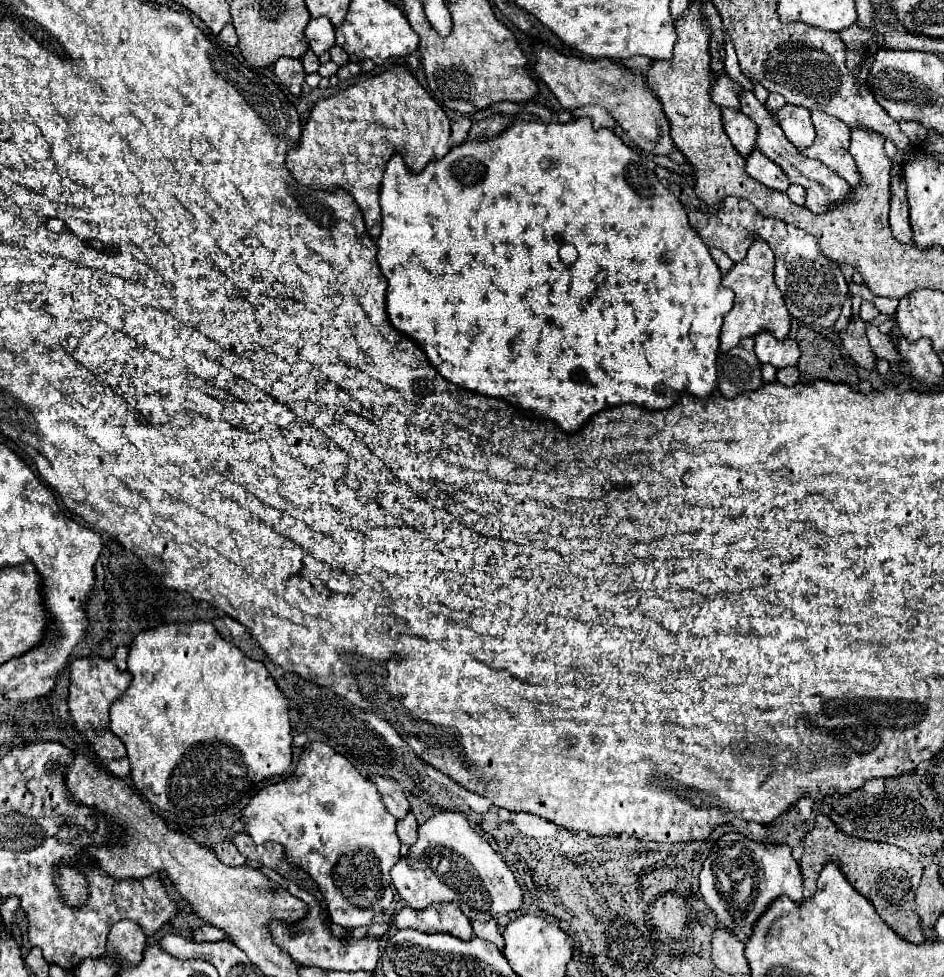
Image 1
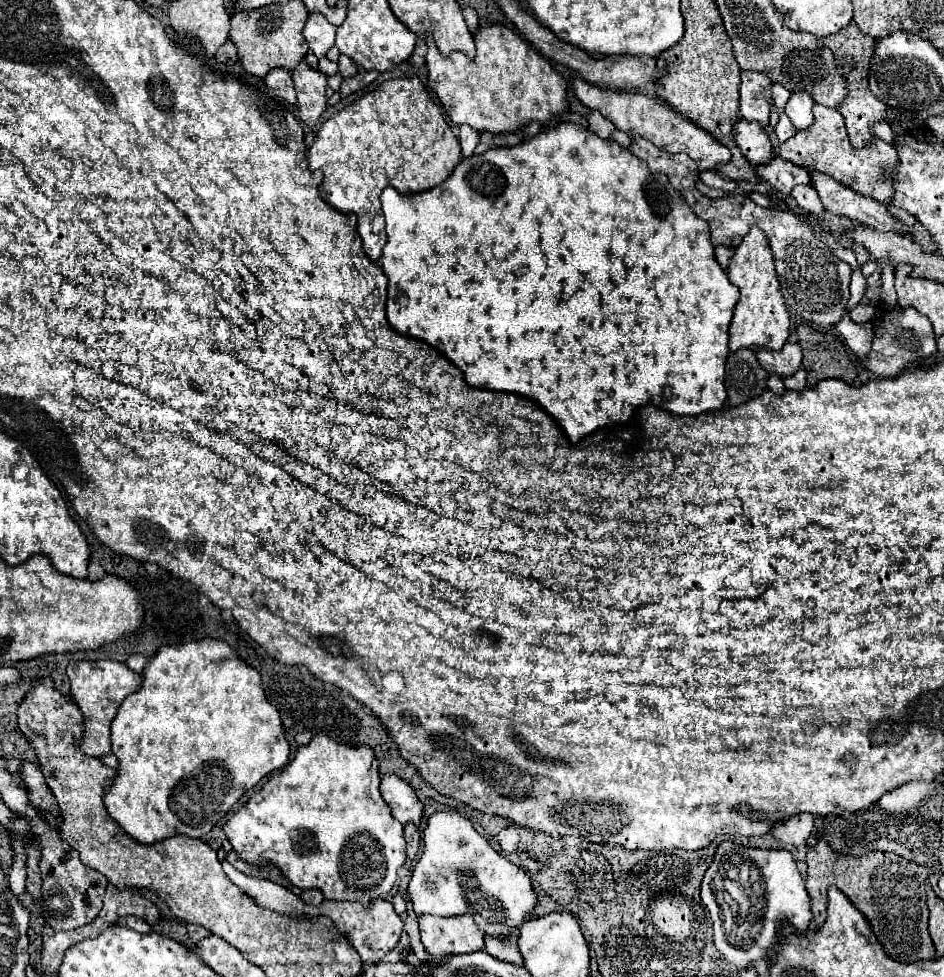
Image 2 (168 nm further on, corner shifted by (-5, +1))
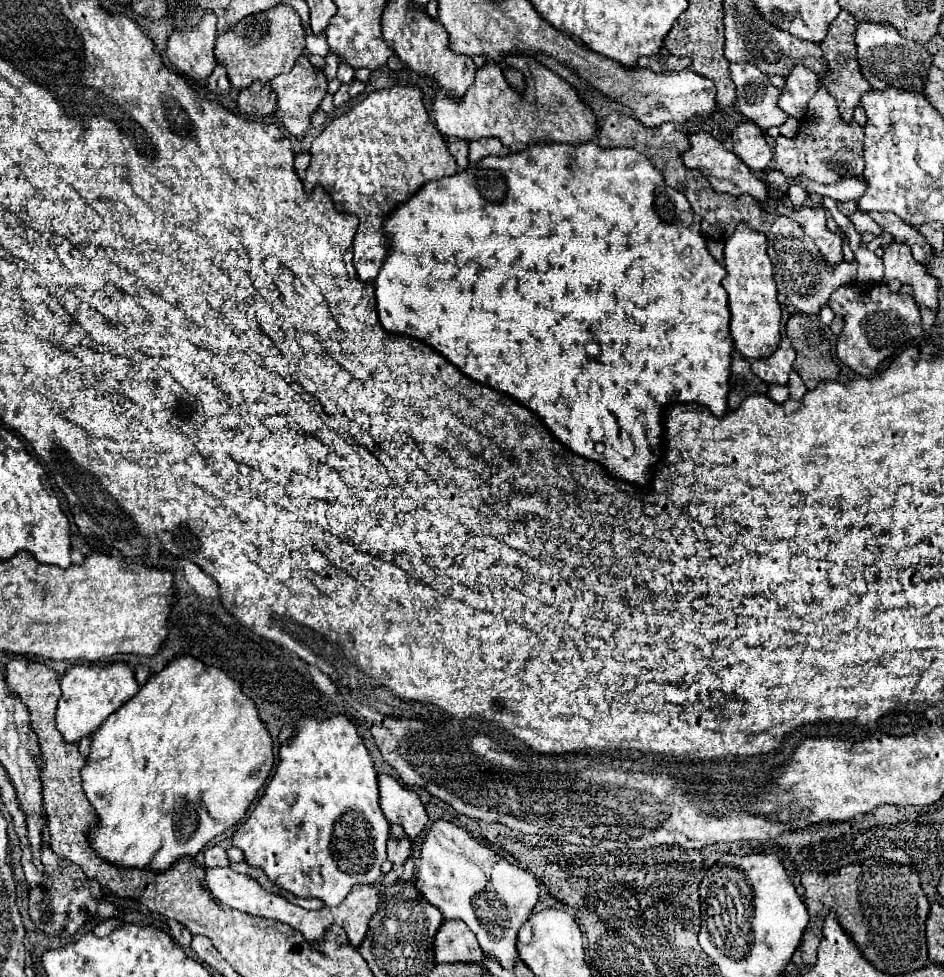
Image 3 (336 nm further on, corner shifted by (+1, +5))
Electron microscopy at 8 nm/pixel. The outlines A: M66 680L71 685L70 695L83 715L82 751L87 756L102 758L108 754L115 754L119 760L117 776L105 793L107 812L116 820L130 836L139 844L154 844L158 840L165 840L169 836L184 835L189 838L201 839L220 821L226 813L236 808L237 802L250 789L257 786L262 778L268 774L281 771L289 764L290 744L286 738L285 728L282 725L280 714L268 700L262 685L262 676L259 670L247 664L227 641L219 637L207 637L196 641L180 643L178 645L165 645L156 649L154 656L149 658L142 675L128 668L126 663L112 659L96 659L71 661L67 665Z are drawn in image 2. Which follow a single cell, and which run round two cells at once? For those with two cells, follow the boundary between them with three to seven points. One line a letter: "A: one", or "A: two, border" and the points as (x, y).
A: two, border (142, 675), (141, 684), (119, 704), (109, 724), (112, 752)

